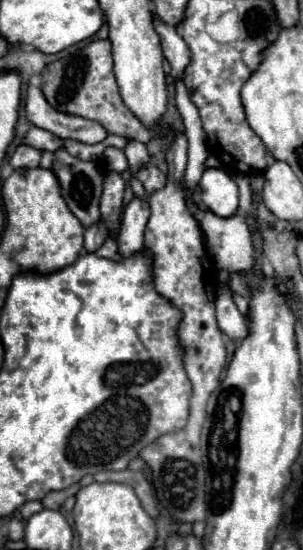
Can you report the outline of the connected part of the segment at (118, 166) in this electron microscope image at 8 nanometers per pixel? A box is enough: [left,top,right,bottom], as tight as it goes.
[102,147,128,173]

